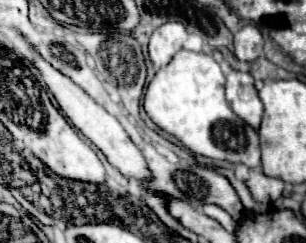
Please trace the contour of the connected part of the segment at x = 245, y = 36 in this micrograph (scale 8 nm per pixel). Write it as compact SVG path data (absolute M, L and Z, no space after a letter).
M246 24L242 30L238 30L234 34L234 54L238 60L246 60L252 62L258 56L262 56L262 34L256 26Z

